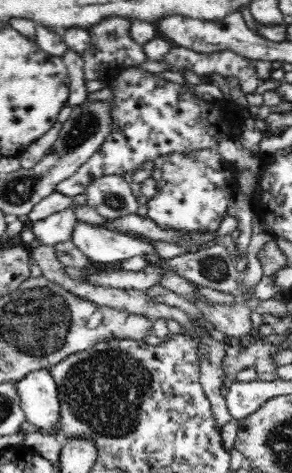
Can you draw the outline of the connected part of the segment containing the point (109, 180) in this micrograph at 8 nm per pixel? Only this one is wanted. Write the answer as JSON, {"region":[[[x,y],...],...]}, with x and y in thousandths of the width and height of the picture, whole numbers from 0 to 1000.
{"region":[[[360,368],[318,376],[277,410],[291,414],[291,431],[318,438],[360,463],[462,452],[476,436],[428,372]]]}

